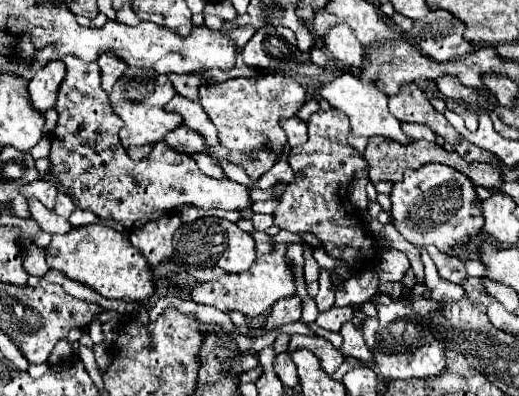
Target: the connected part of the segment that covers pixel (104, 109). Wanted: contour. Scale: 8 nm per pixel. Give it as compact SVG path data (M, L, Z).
M63 56L63 62L67 66L67 76L63 84L59 86L57 96L57 128L51 136L51 172L63 182L65 190L73 198L75 208L91 210L93 214L101 218L113 218L127 230L139 228L151 220L157 220L161 216L169 216L171 212L183 208L183 206L195 206L199 210L245 210L253 204L249 190L243 184L231 182L231 180L215 180L205 176L195 160L191 156L183 156L181 152L175 152L165 142L157 142L149 156L135 162L127 156L127 152L121 146L121 140L117 136L119 128L123 126L119 116L113 112L113 106L109 102L107 92L101 88L101 68L97 62L83 62L75 56Z

